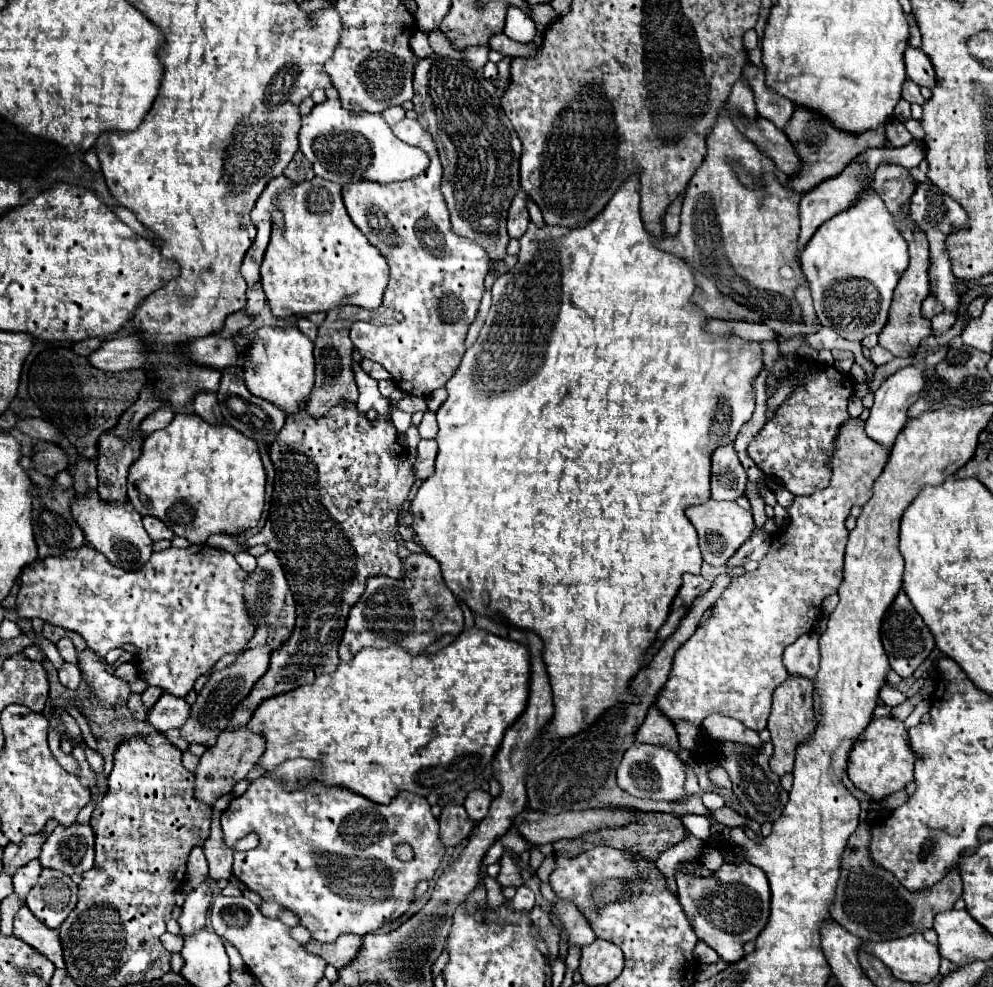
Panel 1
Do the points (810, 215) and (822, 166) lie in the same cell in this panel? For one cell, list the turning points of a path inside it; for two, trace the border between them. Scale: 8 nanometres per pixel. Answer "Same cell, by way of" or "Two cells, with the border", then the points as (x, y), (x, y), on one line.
Two cells, with the border (799, 195), (810, 192), (819, 184), (825, 183), (835, 176), (840, 176), (841, 172), (845, 171), (845, 168), (853, 164)

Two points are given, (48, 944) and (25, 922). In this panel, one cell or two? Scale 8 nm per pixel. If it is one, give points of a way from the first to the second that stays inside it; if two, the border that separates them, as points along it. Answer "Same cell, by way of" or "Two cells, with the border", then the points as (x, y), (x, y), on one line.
Same cell, by way of (38, 934)

